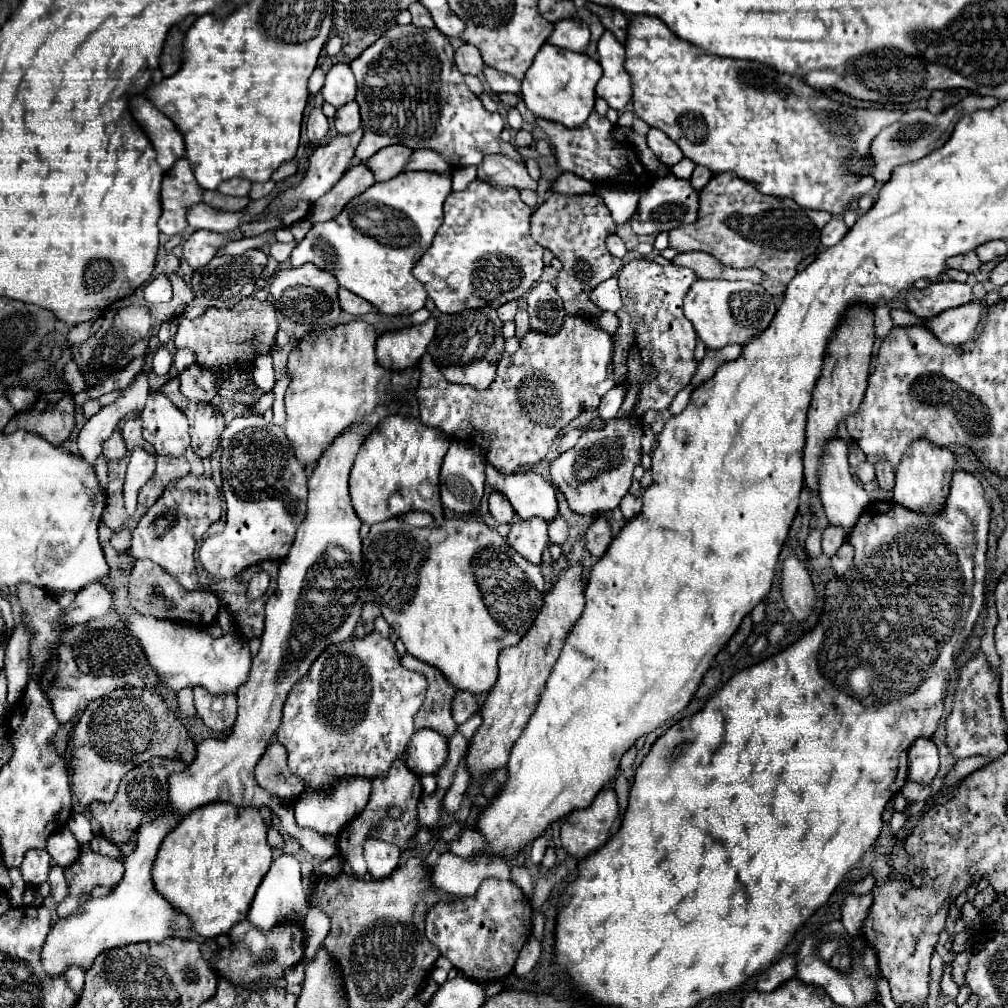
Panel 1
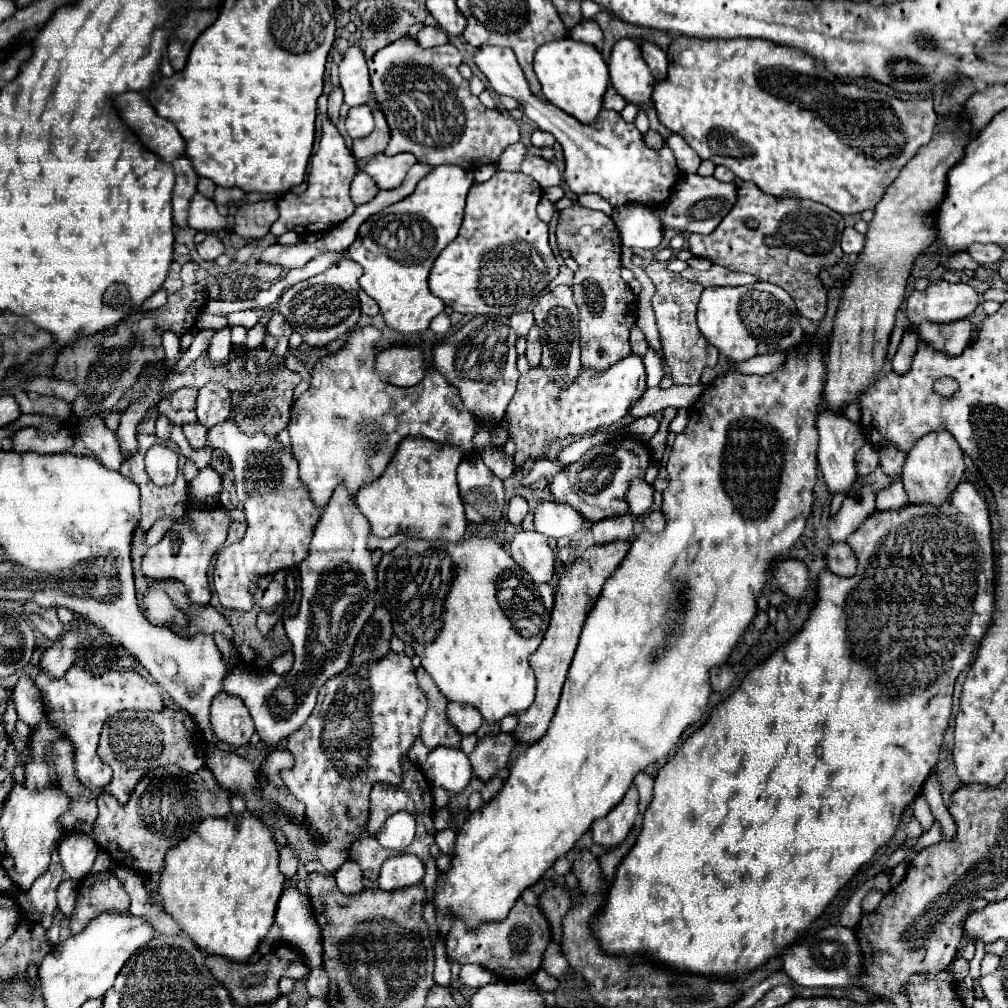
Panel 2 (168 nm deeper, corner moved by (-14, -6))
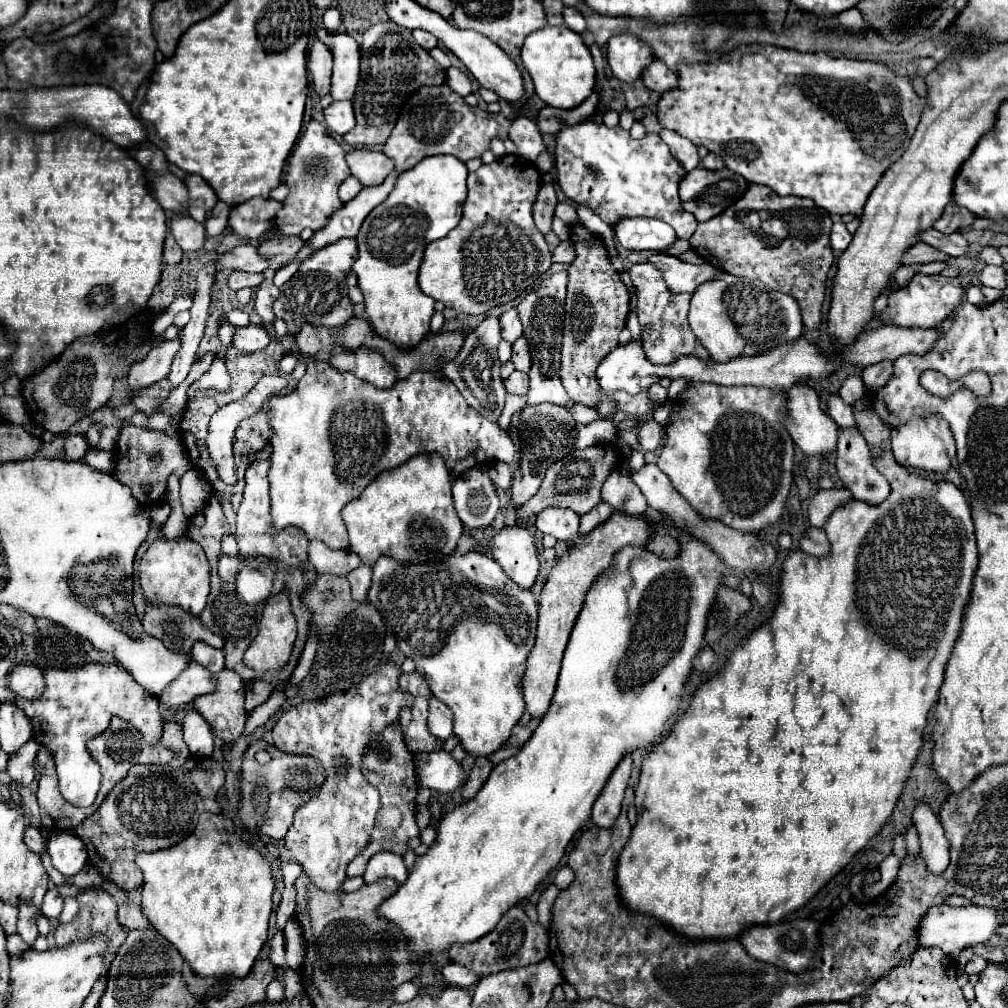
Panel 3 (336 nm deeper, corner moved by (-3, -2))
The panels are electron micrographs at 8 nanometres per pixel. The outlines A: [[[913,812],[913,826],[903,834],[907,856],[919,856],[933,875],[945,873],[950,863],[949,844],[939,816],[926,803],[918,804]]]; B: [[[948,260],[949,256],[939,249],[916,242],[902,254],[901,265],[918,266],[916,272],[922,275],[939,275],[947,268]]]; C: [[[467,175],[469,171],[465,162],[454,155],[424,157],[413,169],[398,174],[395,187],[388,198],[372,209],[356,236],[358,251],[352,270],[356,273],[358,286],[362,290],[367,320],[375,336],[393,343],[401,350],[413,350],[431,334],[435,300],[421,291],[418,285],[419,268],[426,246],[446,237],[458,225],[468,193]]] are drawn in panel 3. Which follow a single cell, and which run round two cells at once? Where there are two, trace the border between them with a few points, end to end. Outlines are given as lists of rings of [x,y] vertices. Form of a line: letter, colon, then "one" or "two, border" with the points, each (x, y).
A: two, border (914, 825), (919, 841), (919, 855)
B: two, border (946, 262), (933, 260), (917, 265)
C: one

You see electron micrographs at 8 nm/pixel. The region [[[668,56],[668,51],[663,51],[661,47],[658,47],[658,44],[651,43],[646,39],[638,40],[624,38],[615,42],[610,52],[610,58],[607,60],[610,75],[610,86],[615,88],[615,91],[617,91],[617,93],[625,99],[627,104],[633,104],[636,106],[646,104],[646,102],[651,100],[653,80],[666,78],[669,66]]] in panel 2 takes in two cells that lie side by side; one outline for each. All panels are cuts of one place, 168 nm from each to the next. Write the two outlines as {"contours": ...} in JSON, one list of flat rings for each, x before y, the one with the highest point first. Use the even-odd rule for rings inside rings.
{"contours":[[[624,38,615,42,607,62,610,86,615,88,615,91,625,99,627,104,638,106,651,100,654,77,643,59,638,39]],[[646,39,638,40,640,50,644,61,646,61,649,70,651,71,654,80,666,78,666,73,669,66,668,51,663,51,658,44,651,43]]]}

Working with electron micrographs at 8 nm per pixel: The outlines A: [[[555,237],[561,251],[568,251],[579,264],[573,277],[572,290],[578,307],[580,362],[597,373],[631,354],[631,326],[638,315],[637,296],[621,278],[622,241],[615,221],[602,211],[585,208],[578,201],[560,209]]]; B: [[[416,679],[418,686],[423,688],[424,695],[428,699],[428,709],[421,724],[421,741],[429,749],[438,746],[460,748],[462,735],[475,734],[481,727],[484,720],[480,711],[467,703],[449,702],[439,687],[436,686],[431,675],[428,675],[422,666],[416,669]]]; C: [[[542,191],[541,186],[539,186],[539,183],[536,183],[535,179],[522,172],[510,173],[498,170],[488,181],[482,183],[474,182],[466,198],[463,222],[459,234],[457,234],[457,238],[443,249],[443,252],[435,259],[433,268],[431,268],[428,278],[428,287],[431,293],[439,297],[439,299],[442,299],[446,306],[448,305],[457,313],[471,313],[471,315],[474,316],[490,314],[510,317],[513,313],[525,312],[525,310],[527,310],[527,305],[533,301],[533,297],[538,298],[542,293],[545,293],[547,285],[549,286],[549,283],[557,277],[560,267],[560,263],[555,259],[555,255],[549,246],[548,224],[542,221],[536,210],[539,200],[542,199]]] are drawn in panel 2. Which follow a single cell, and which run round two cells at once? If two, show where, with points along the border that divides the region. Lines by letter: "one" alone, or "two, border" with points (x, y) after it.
A: one
B: two, border (449, 702), (446, 706), (446, 716), (462, 734)
C: one

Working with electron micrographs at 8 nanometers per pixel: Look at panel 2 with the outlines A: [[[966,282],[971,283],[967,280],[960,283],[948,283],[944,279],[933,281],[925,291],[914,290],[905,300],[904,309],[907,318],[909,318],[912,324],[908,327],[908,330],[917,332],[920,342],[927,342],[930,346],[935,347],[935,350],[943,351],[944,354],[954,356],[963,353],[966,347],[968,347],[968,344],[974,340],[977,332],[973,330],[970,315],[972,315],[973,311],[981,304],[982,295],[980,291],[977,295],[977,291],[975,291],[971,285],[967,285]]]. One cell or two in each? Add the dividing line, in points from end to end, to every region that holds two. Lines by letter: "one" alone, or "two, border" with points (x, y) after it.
A: two, border (969, 317), (959, 318), (951, 322), (936, 323), (924, 321), (912, 324)

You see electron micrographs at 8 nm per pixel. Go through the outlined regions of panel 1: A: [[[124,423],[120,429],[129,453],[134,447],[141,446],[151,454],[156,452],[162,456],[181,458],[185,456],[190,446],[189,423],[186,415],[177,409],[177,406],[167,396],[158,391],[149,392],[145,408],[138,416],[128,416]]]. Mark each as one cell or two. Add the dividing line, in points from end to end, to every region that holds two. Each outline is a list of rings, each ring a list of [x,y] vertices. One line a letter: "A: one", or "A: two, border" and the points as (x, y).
A: two, border (138, 415), (141, 422), (141, 435), (152, 446), (154, 451)

